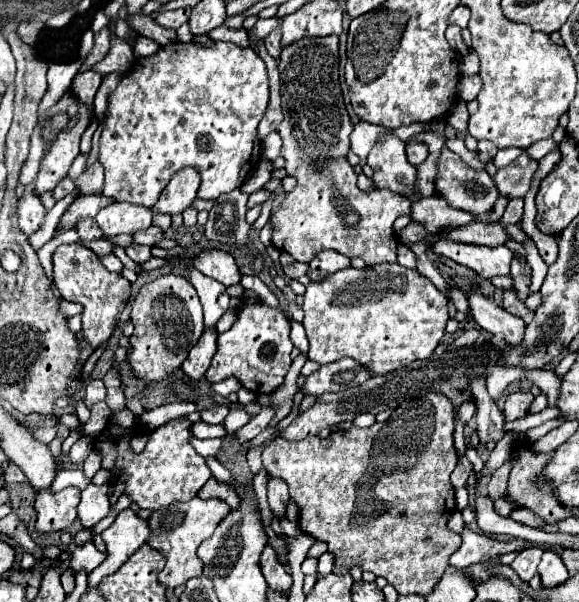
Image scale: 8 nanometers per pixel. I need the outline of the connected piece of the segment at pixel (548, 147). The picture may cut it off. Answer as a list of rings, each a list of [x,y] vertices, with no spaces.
[[[549,138],[549,140],[541,140],[541,142],[531,144],[525,152],[527,152],[531,158],[541,160],[541,158],[543,158],[543,156],[547,156],[549,152],[557,152],[557,150],[559,150],[559,142],[555,142],[553,138]]]

